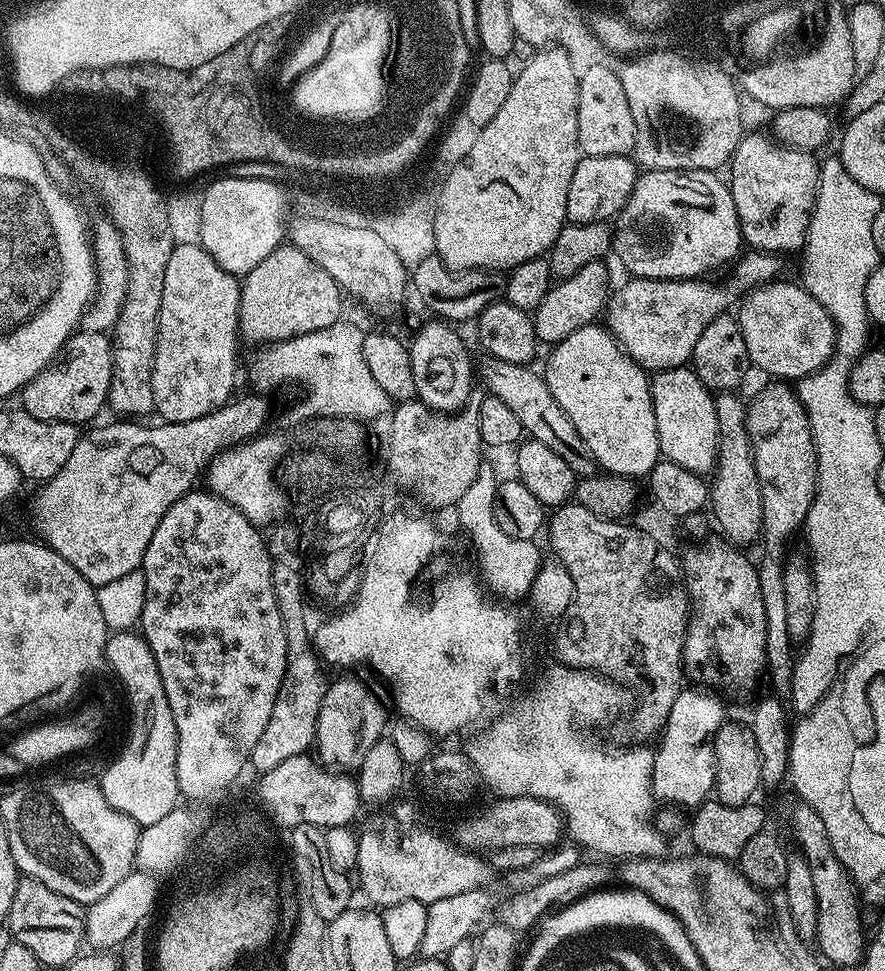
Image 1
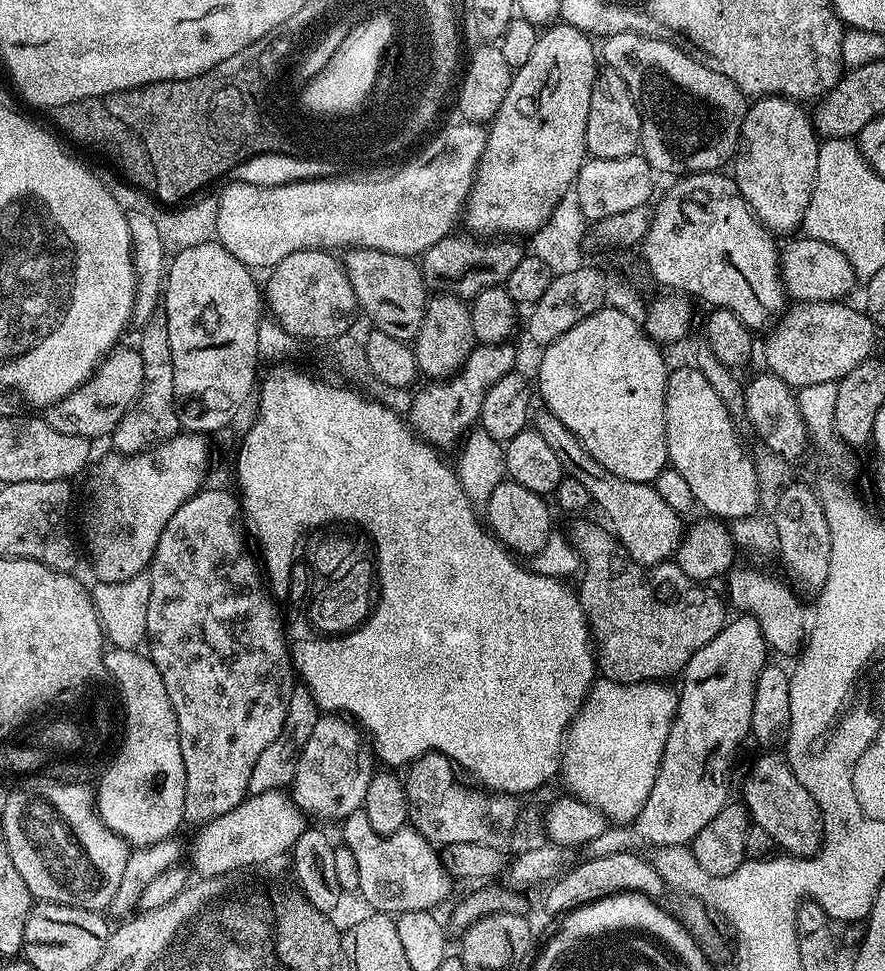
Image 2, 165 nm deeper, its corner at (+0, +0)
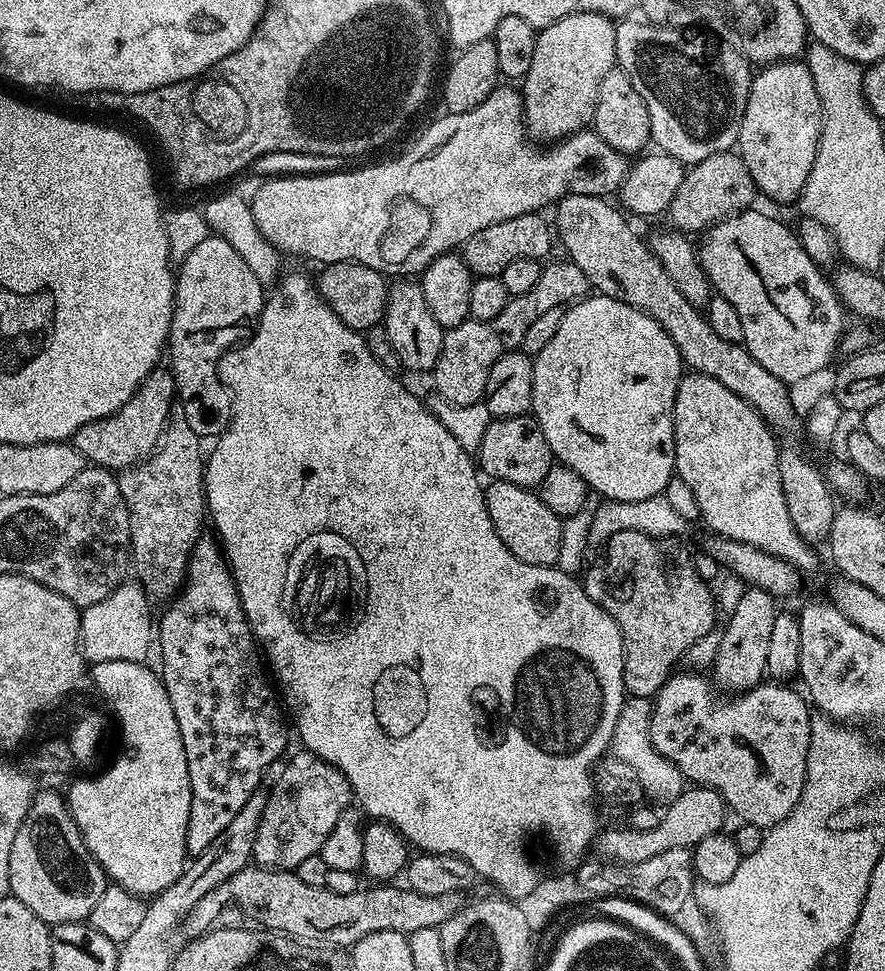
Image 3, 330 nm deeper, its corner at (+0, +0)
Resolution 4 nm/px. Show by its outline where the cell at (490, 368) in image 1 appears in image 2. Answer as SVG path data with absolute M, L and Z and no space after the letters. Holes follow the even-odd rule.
M544 414L538 424L538 431L558 457L563 475L578 478L578 482L586 486L589 501L593 505L597 504L608 515L613 528L611 531L619 547L623 551L625 548L629 558L640 564L636 566L660 566L663 560L671 561L675 557L676 548L685 536L686 524L680 521L683 520L681 513L670 510L670 506L662 502L658 490L651 483L630 482L607 472L601 464L594 462L594 458L580 445L580 440L572 431L562 426L562 422L558 422L551 414Z

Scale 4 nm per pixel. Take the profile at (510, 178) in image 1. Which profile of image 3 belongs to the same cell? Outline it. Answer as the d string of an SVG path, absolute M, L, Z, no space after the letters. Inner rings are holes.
M575 12L539 29L530 70L522 79L527 135L537 141L544 140L540 142L560 142L585 131L593 123L596 115L596 103L598 92L602 90L602 80L616 67L616 24L603 12Z

